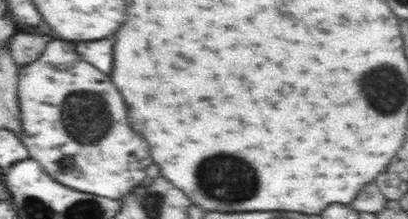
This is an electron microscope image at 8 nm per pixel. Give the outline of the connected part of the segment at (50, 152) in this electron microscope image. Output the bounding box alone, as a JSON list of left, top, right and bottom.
[17,40,151,200]

